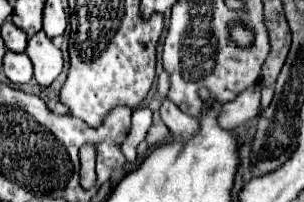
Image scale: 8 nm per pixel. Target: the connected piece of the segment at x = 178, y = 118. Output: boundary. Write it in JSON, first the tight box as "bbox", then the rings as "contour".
{"bbox":[161,100,199,138],"contour":[[[165,100],[161,106],[161,118],[167,124],[167,128],[171,130],[171,134],[175,134],[175,136],[179,134],[181,138],[191,136],[199,124],[199,118],[191,118],[187,114],[181,114],[169,100]]]}

